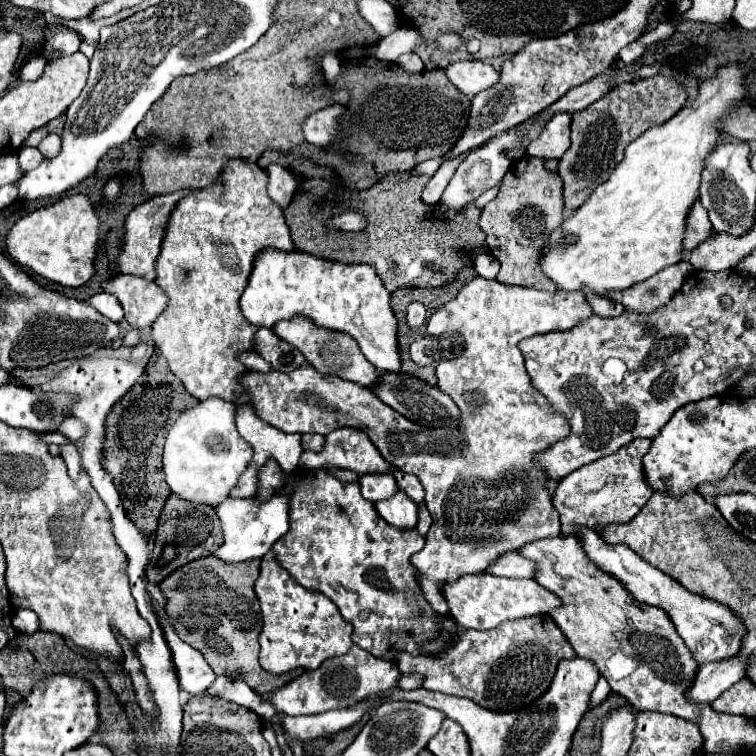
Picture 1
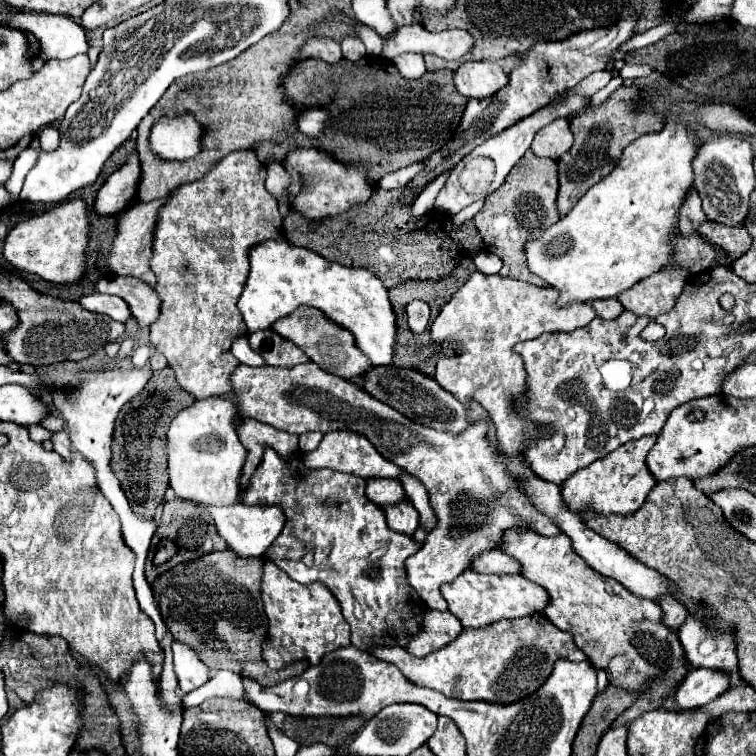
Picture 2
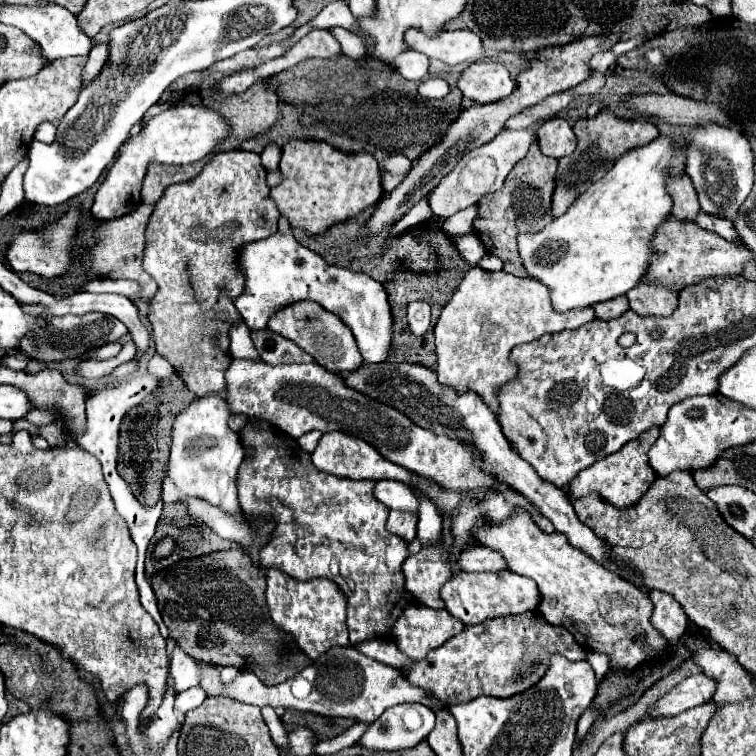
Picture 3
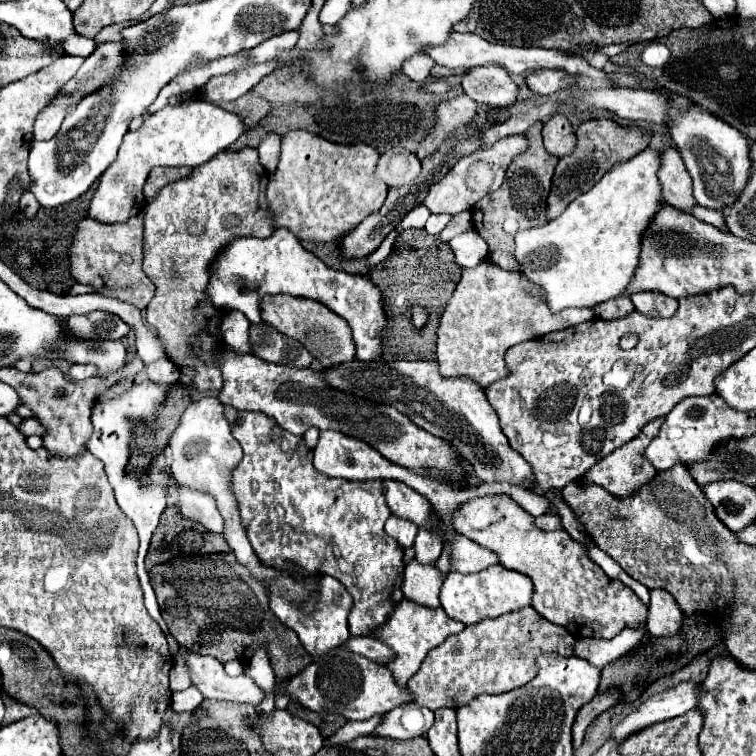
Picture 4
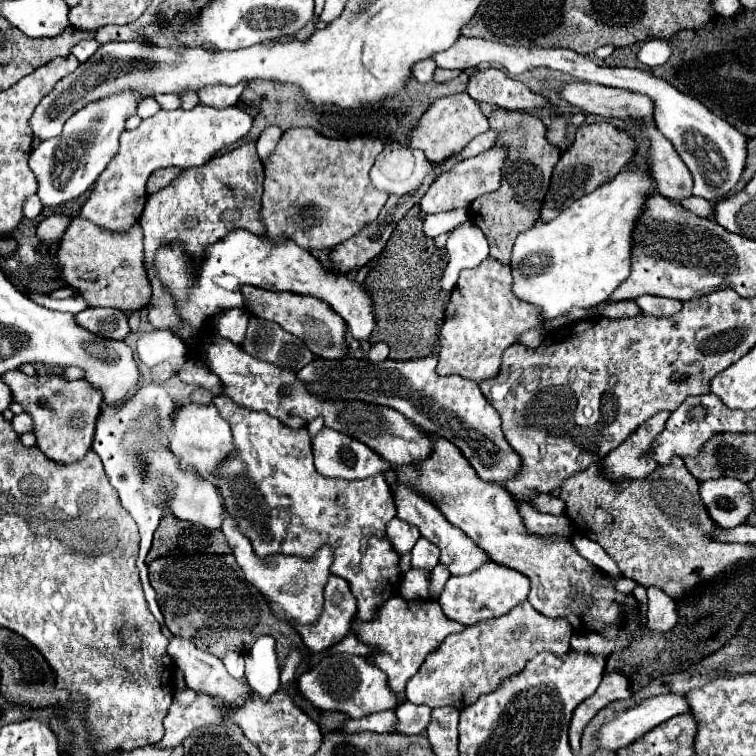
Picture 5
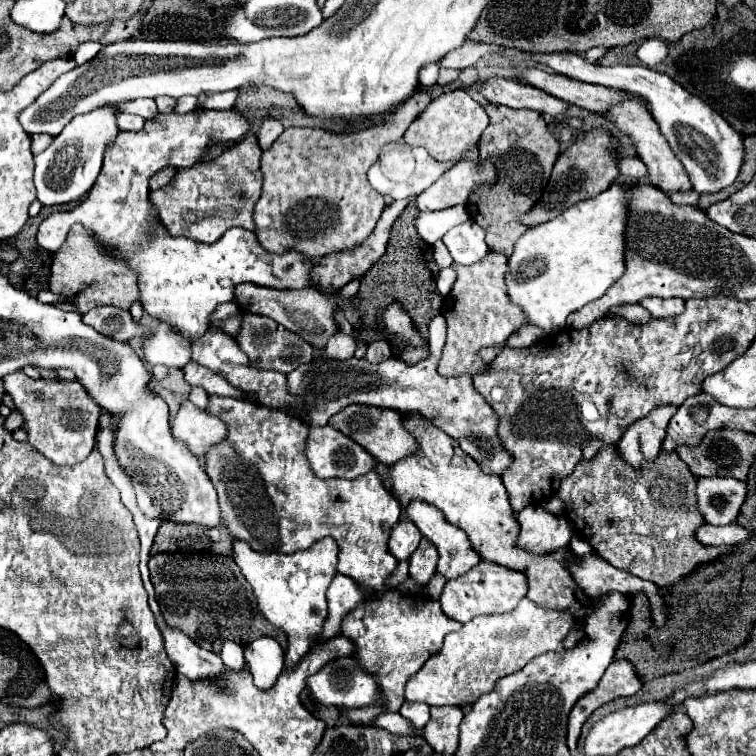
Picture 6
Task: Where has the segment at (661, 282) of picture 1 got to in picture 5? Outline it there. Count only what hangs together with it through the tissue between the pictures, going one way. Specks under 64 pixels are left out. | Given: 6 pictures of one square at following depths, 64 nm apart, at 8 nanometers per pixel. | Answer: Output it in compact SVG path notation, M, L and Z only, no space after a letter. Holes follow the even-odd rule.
M640 296L636 298L636 304L648 316L672 316L680 312L682 308L680 300L670 300L670 298L660 298L660 296Z

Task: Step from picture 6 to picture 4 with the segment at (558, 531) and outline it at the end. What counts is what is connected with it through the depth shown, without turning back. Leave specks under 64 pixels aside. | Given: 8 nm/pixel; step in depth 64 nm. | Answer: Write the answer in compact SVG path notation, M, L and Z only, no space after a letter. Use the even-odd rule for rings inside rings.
M543 514L534 518L534 525L540 530L560 530L560 518L554 514Z

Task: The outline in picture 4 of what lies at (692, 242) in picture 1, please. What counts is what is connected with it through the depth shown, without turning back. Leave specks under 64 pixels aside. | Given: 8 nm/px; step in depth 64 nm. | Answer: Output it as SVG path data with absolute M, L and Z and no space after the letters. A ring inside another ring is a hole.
M664 146L660 152L662 164L658 170L658 180L662 184L662 196L668 204L672 204L678 210L690 212L690 208L696 204L692 196L692 178L676 152L674 146Z

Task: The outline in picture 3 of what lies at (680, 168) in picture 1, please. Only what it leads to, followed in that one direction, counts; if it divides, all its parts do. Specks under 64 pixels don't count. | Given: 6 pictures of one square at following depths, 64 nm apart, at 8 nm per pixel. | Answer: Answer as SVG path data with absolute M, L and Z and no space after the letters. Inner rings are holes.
M658 136L650 144L626 152L626 156L622 156L604 178L594 182L592 188L580 194L560 218L554 218L540 232L518 236L518 252L522 264L526 266L530 278L550 288L552 308L556 312L586 308L598 302L612 300L620 294L626 294L630 288L638 284L648 266L650 240L656 228L666 220L666 216L672 210L672 198L666 192L664 172L670 170L672 174L678 174L684 170L684 164L686 164L684 150L674 148L674 142L670 138Z

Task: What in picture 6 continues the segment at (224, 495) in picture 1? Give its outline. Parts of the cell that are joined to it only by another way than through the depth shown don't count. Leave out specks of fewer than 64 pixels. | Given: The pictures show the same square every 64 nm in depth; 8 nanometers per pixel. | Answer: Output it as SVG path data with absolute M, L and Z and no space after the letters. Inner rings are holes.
M190 400L184 402L174 418L172 434L188 444L188 448L198 456L204 458L212 444L218 444L226 436L226 424L216 416L200 410ZM328 536L316 540L312 548L298 550L294 554L262 554L252 550L244 540L234 540L234 562L240 566L244 578L254 590L258 610L262 616L276 628L282 628L288 636L286 648L286 666L292 668L322 634L324 620L328 616L326 590L334 580L338 548L336 542Z

